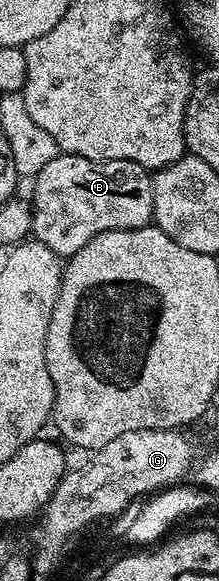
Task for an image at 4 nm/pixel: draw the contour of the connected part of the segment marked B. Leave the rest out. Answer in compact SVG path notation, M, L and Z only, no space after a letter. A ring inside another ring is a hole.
M61 153L33 177L31 235L55 255L70 257L106 231L148 226L153 219L152 172L133 161L96 161Z

